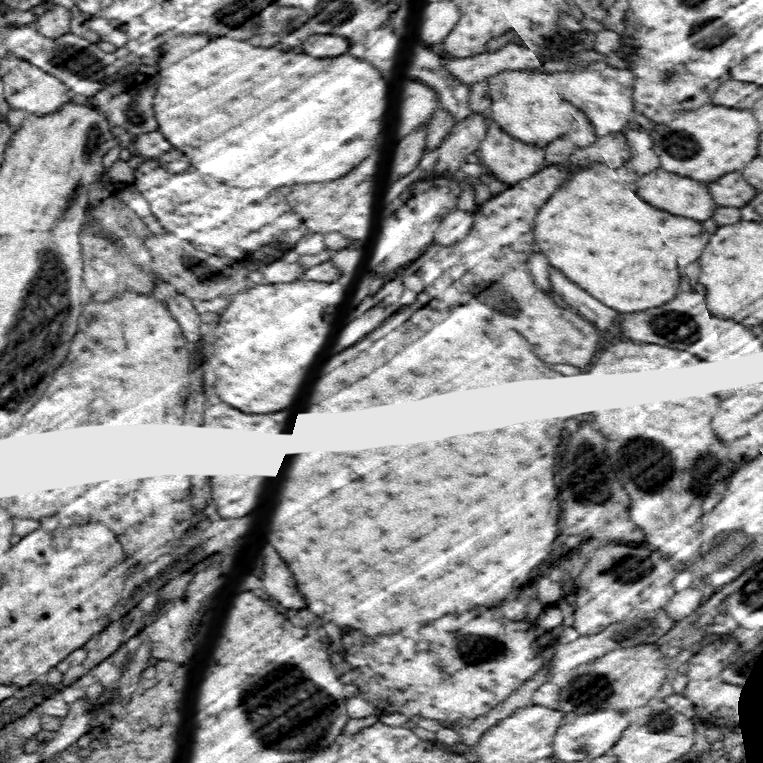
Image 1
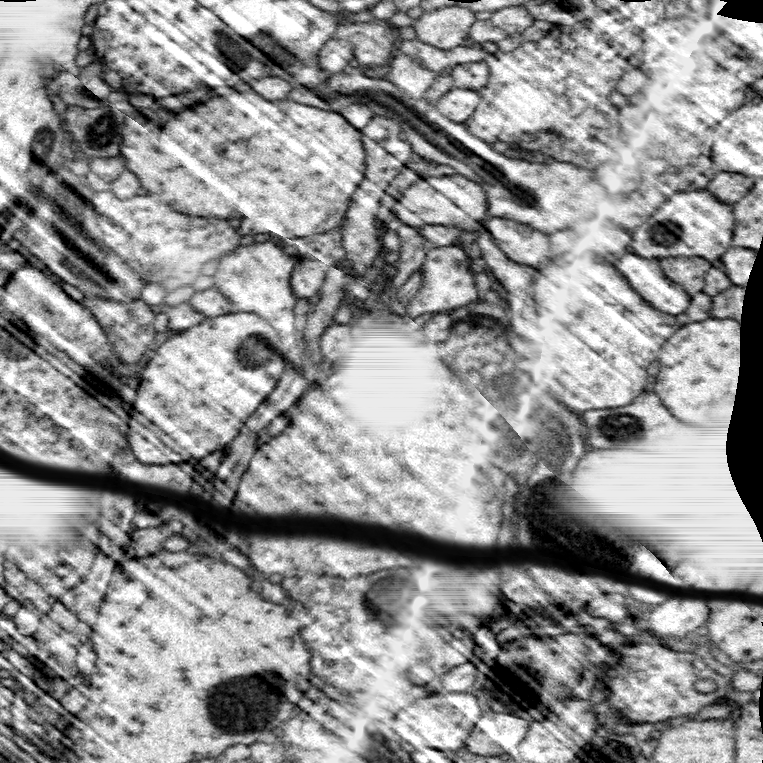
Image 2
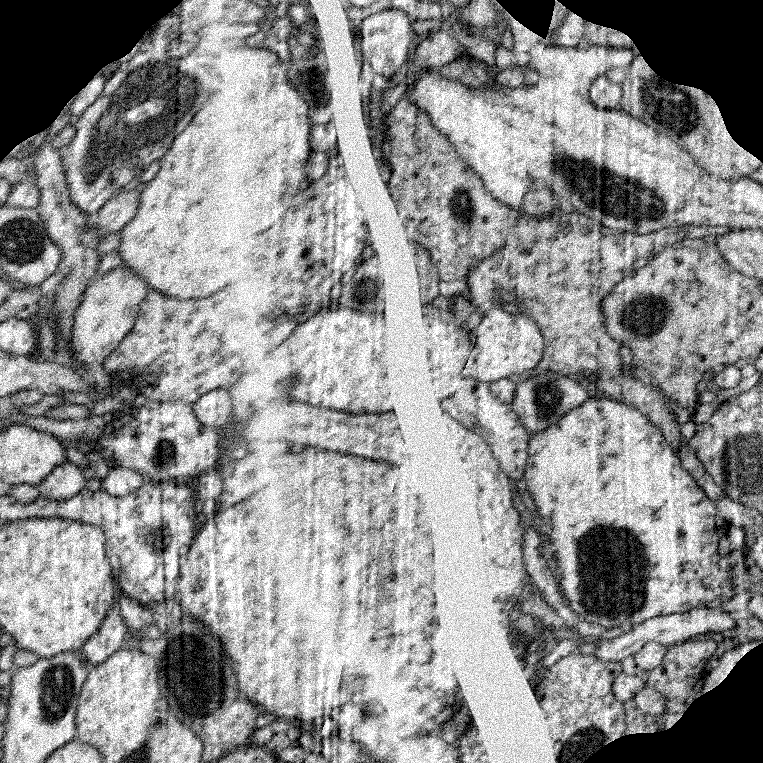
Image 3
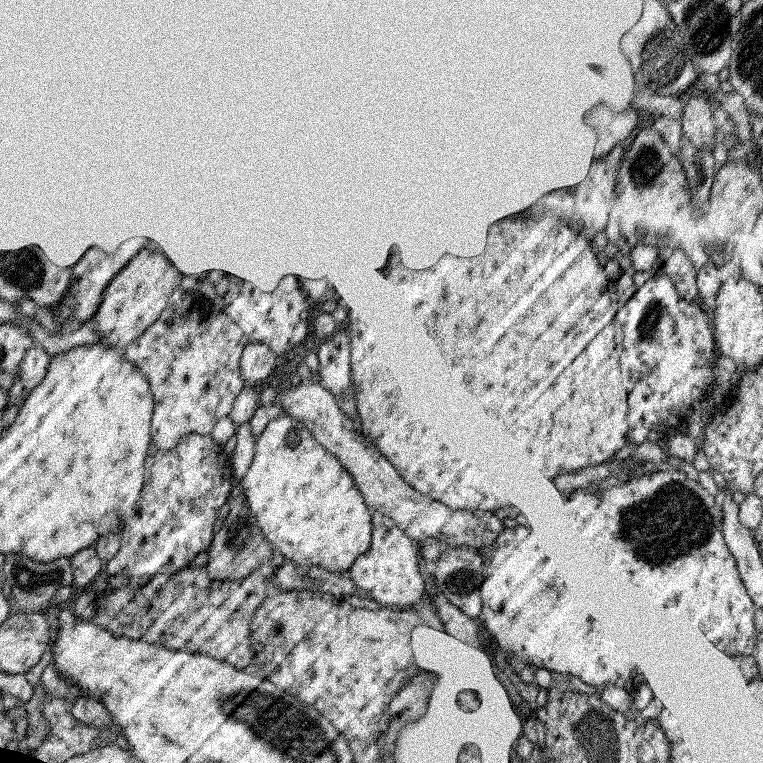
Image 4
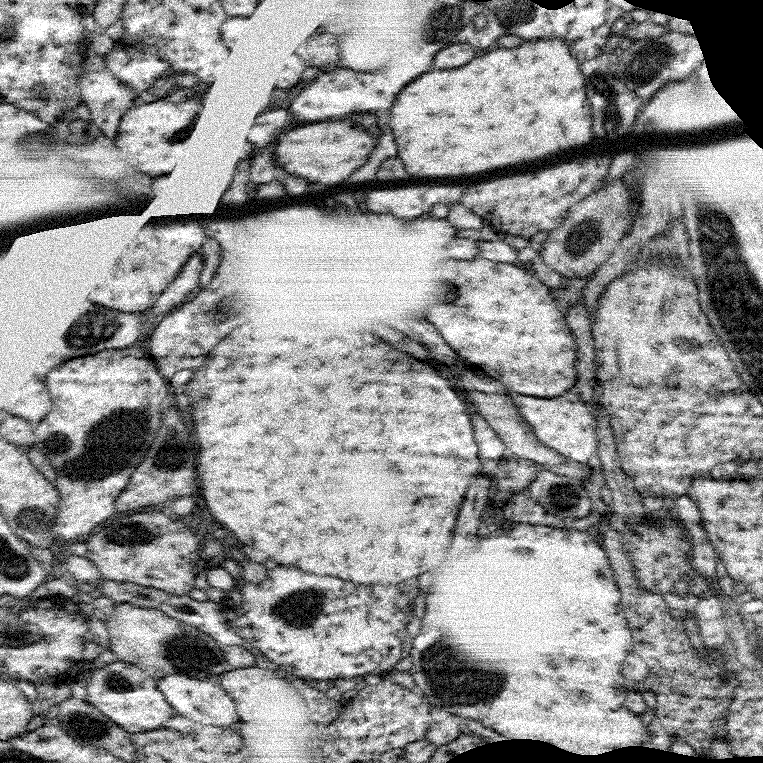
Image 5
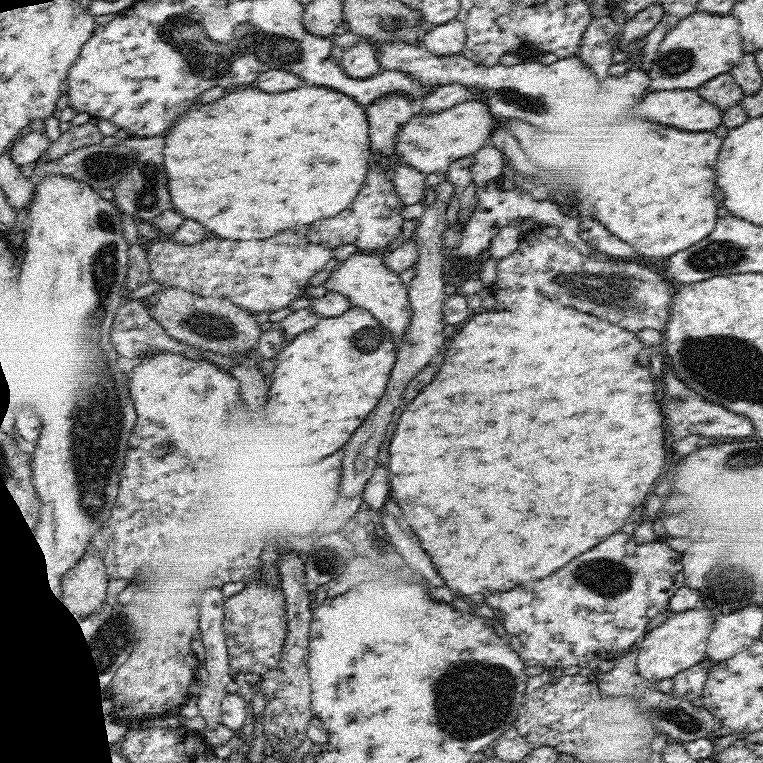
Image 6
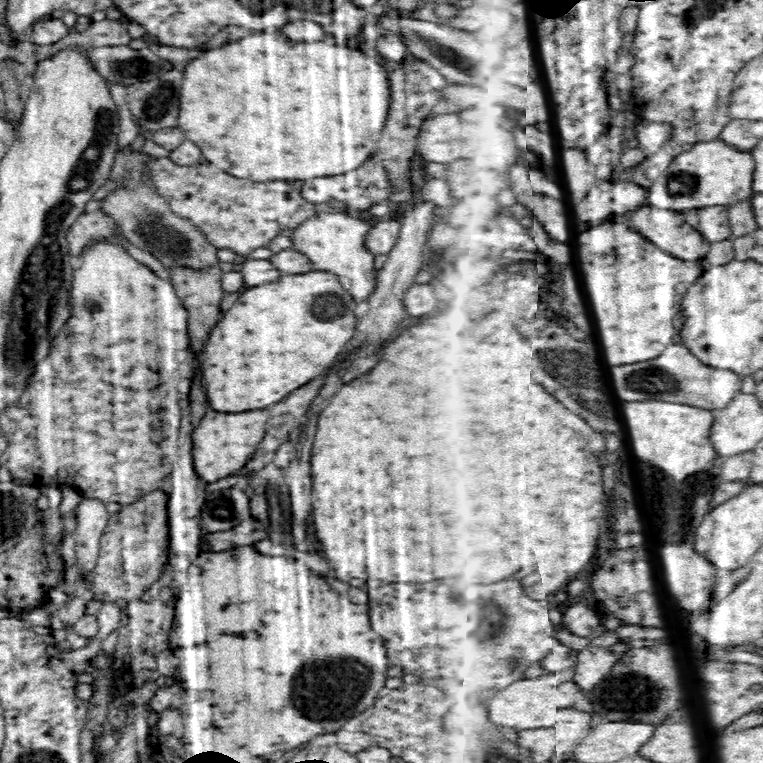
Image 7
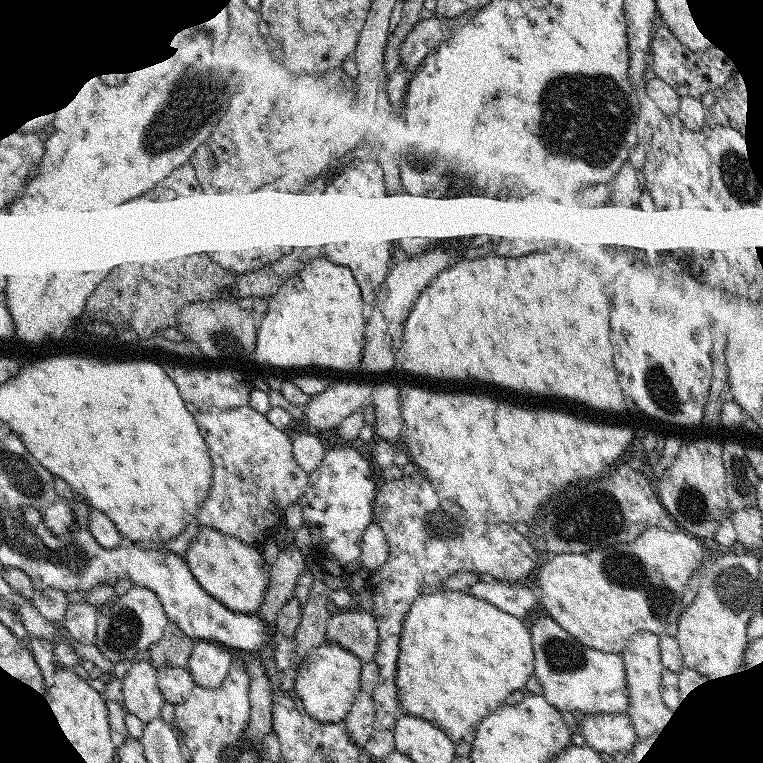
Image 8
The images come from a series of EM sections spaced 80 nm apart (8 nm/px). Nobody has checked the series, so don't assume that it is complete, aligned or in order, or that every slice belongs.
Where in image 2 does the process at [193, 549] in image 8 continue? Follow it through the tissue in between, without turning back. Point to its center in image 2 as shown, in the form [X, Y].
[457, 201]

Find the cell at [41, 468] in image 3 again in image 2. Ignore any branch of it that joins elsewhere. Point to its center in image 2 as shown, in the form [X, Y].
[548, 196]

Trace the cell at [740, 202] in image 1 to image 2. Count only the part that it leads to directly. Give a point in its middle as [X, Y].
[689, 274]

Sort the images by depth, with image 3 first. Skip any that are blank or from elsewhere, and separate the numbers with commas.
3, 4, 8, 1, 5, 6, 7, 2

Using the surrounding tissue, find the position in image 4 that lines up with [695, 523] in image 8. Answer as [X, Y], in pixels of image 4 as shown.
[644, 145]

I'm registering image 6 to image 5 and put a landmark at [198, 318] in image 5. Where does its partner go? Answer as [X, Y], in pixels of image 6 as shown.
[613, 285]

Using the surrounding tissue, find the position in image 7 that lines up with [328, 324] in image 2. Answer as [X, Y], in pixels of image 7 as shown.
[402, 281]

